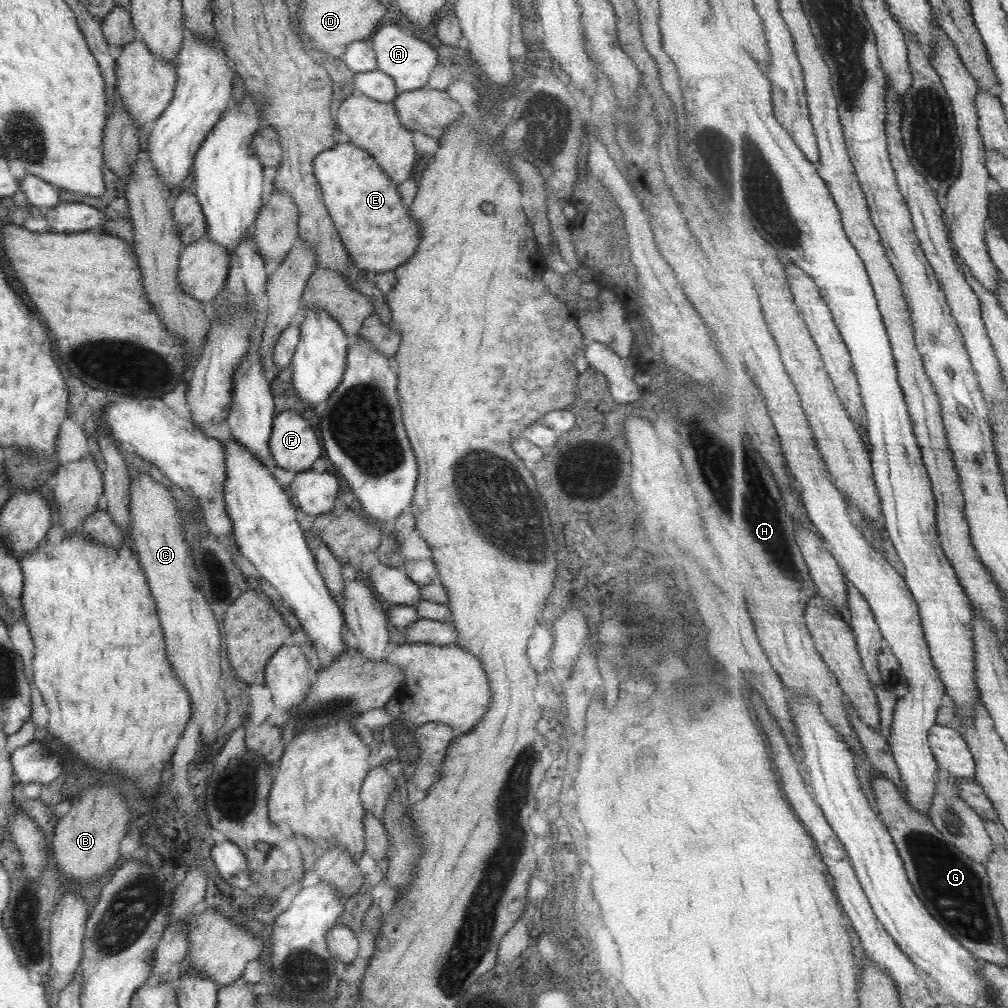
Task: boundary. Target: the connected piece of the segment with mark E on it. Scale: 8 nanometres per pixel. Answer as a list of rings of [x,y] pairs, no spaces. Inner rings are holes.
[[[350,142],[334,144],[312,160],[327,215],[355,268],[365,273],[392,271],[403,264],[417,246],[416,222],[402,204],[397,186],[364,151]]]

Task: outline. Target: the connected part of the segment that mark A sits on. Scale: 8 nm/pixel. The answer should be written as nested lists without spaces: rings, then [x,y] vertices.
[[[381,26],[368,40],[374,52],[375,69],[393,79],[398,93],[417,90],[424,86],[437,60],[436,52],[433,52],[429,44],[398,26]]]

